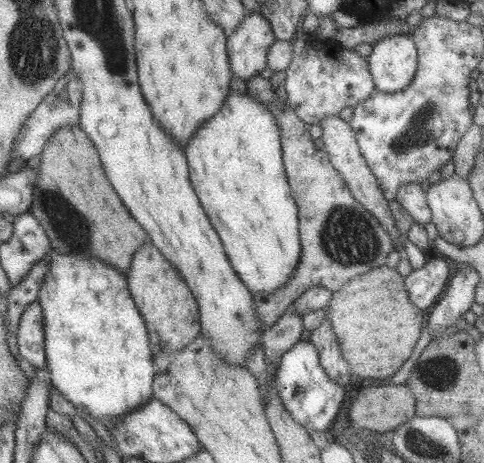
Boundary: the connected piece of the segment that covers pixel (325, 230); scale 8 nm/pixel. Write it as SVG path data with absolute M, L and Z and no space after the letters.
M258 75L246 80L247 94L268 107L276 125L280 129L282 165L287 176L290 194L297 206L300 258L288 281L270 293L251 293L254 314L265 331L274 325L278 317L292 305L296 296L304 290L320 286L328 290L338 290L352 276L358 276L370 269L384 265L388 252L395 247L387 231L362 205L356 202L348 191L340 173L331 165L329 156L316 149L308 135L309 124L302 122L288 106L272 91L269 80Z

